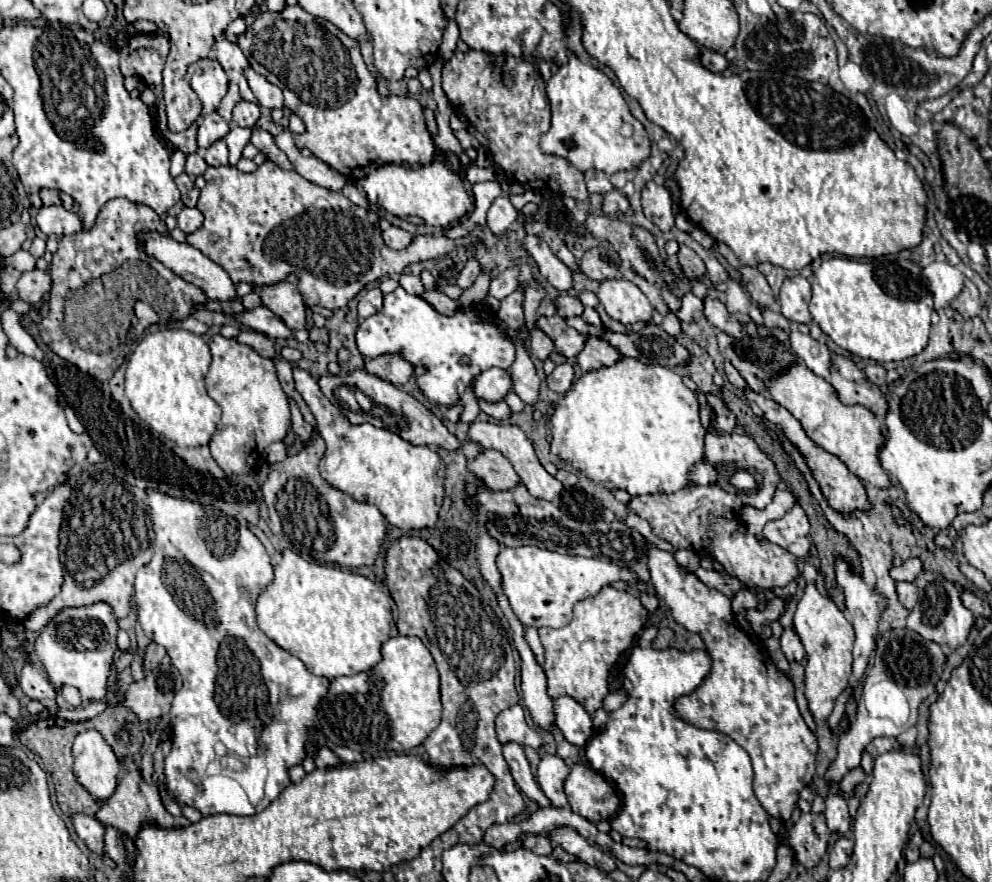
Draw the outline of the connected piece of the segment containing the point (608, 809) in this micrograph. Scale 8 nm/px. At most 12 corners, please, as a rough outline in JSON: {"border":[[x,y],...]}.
{"border":[[582,763],[564,783],[570,809],[592,823],[620,807],[616,789]]}

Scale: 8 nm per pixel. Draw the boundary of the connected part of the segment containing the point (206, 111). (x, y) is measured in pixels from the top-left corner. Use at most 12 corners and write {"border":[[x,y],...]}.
{"border":[[214,59],[192,65],[202,117],[218,111],[228,77]]}

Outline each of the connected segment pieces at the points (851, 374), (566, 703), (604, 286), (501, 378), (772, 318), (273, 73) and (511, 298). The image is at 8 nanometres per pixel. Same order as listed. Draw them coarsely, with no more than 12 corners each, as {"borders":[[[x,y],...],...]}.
{"borders":[[[832,355],[830,385],[844,405],[888,411],[882,391],[850,357]],[[572,697],[554,699],[556,727],[582,747],[592,735],[590,715]],[[606,279],[596,297],[622,325],[648,321],[652,307],[630,281]],[[492,367],[474,381],[476,397],[500,401],[512,389],[506,369]],[[764,309],[764,327],[790,331],[790,321],[772,309]],[[298,5],[238,37],[344,177],[428,165],[422,105]],[[520,291],[500,301],[498,317],[514,330],[523,326]]]}

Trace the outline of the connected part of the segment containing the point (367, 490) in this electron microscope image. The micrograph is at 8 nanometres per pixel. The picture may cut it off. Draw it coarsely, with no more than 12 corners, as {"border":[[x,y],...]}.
{"border":[[318,381],[294,385],[326,441],[320,475],[404,533],[434,529],[444,463],[348,423]]}

